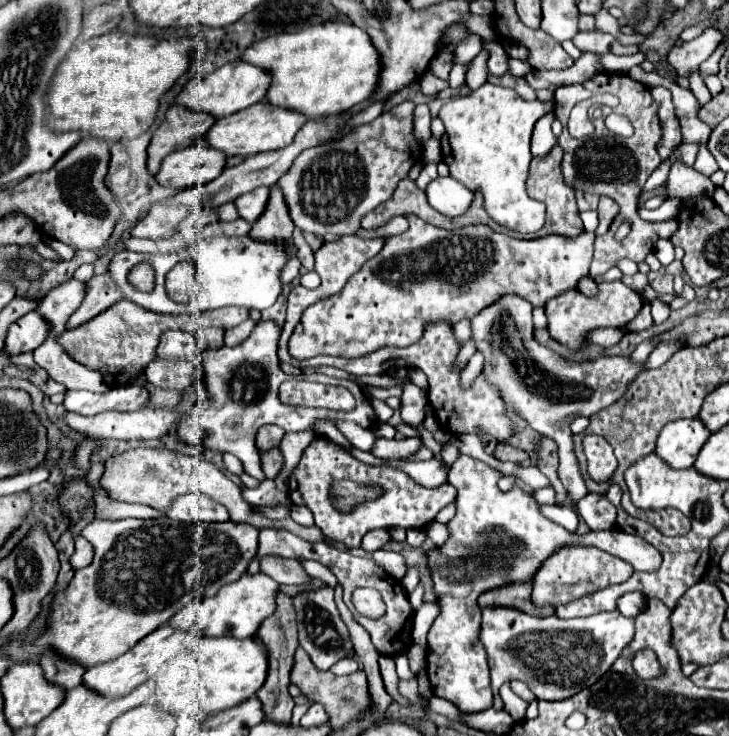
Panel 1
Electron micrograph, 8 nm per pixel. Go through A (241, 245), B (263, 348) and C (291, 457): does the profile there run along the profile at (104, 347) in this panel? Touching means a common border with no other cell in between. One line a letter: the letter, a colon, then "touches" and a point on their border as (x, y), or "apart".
A: touches (149, 309)
B: touches (148, 364)
C: apart

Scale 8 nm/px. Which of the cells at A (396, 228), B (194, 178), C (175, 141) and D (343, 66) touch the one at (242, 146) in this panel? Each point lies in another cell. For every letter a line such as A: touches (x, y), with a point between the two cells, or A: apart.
A: apart
B: touches (217, 149)
C: touches (209, 129)
D: touches (286, 107)

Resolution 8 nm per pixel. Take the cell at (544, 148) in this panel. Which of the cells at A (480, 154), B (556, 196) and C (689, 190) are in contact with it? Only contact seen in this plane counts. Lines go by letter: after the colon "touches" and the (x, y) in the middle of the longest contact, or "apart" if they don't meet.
A: touches (532, 132)
B: touches (546, 154)
C: apart

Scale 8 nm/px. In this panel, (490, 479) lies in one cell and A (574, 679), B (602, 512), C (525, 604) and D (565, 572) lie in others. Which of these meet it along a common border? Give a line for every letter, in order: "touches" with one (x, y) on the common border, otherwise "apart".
A: touches (486, 653)
B: touches (603, 530)
C: touches (499, 587)
D: touches (587, 545)

